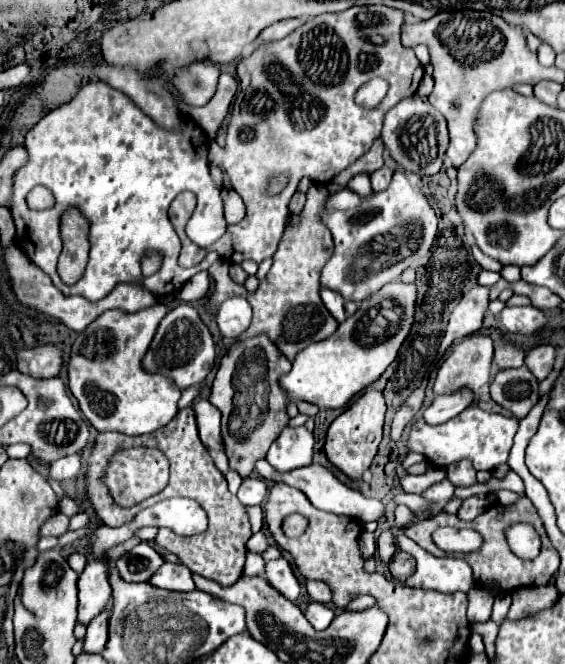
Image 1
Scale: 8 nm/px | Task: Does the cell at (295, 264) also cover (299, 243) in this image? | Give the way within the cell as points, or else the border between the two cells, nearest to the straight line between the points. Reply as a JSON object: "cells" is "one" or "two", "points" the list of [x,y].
{"cells":"one","points":[[292,254]]}

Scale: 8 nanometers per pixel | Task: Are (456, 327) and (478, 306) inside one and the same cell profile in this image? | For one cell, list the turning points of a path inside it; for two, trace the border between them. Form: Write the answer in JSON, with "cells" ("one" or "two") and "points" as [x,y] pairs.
{"cells":"one","points":[[468,318]]}

